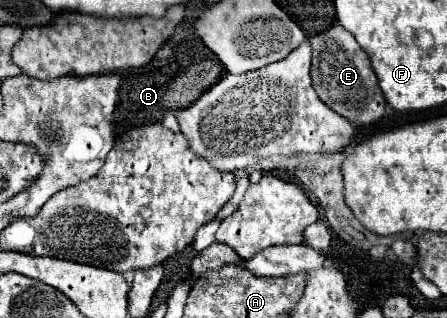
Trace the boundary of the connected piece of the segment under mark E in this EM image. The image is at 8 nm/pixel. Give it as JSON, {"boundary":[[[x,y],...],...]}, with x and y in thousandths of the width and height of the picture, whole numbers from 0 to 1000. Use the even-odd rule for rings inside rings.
{"boundary":[[[752,79],[752,85],[738,85],[738,91],[702,110],[694,129],[702,148],[702,167],[698,167],[698,274],[702,274],[707,299],[711,305],[716,299],[752,299],[747,324],[729,311],[729,330],[738,343],[747,343],[756,362],[774,368],[796,399],[841,387],[864,355],[864,318],[859,318],[859,299],[846,274],[846,248],[828,211],[823,173],[796,135],[792,110],[779,104],[770,85]]]}

